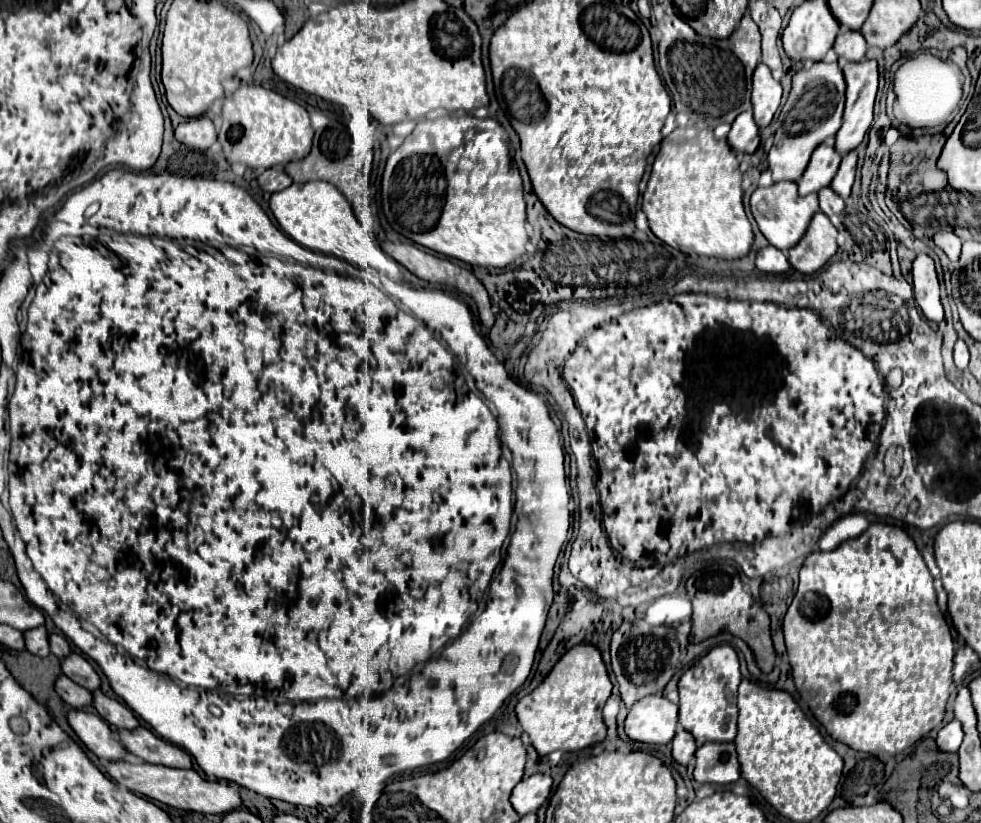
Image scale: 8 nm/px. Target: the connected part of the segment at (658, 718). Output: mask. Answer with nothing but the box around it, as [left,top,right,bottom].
[625,694,677,744]

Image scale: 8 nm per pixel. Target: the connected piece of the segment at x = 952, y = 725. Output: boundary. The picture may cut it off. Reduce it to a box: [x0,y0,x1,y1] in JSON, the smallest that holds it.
[937,720,963,752]

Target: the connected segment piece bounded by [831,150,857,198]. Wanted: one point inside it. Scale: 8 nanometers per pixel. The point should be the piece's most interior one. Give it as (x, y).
(843, 180)

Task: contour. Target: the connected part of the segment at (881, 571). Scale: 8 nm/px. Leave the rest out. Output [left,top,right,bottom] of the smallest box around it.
[783,522,955,756]

